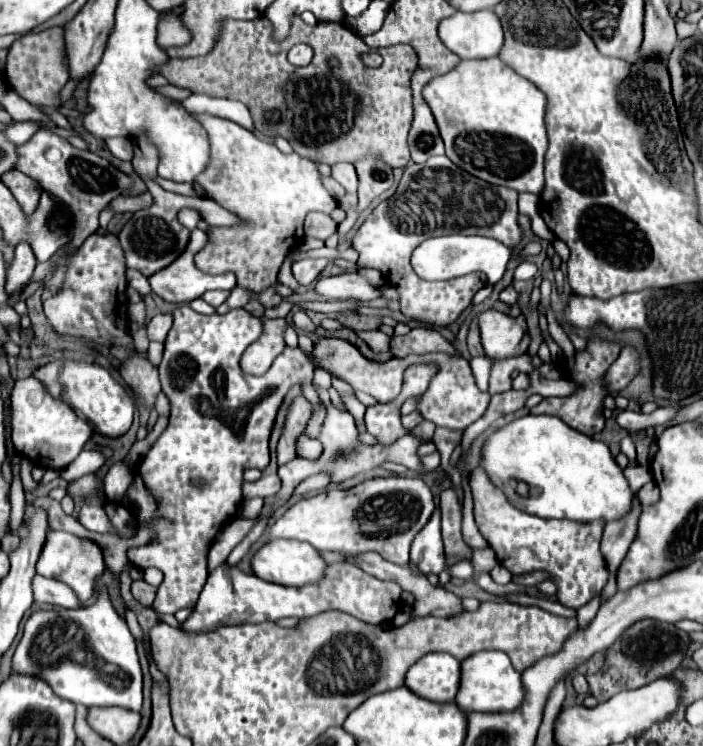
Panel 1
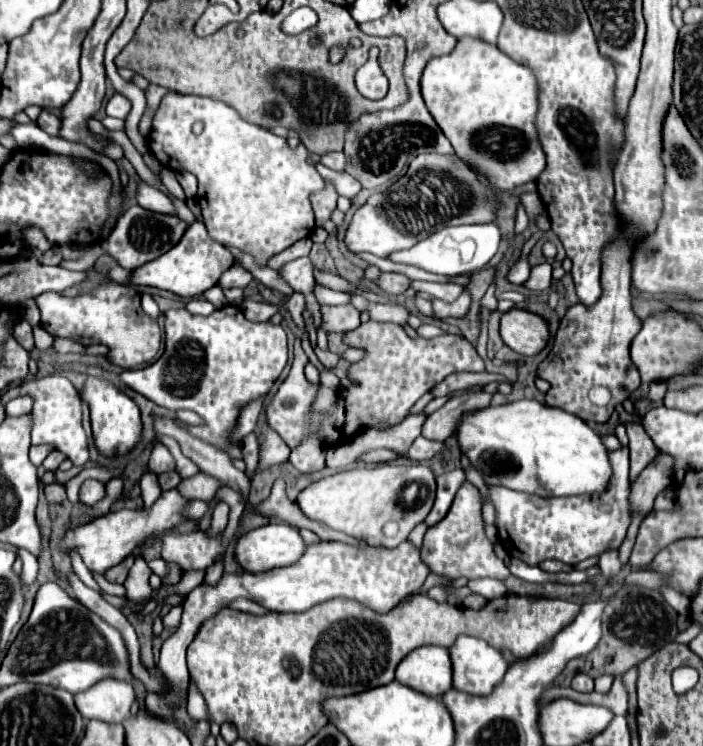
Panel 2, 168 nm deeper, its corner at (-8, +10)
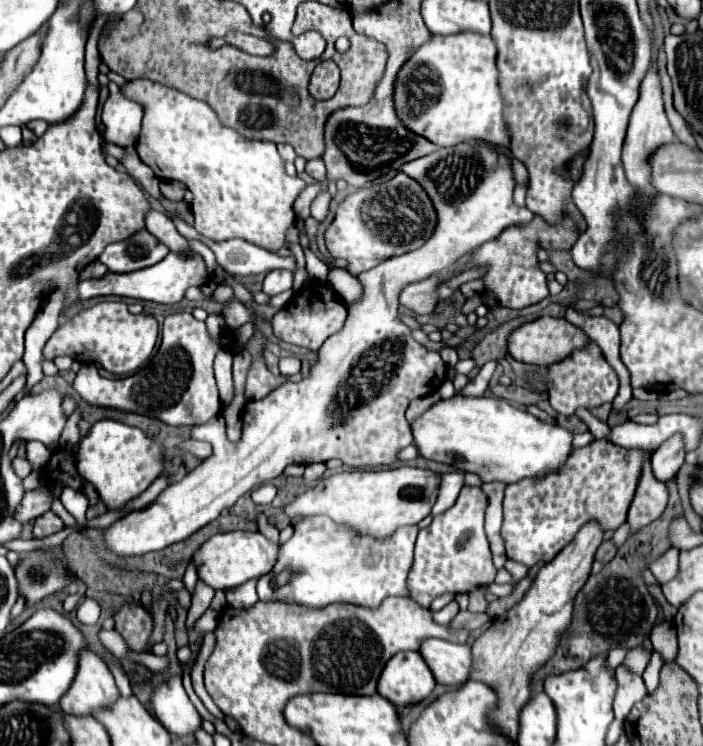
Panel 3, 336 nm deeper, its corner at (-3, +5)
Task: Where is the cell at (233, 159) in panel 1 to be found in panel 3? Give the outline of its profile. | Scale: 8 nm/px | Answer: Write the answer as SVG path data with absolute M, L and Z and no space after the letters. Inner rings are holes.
M149 79L129 81L123 89L125 97L135 99L145 107L141 135L137 139L137 153L143 163L149 163L155 169L155 175L165 181L181 181L193 194L191 210L194 216L193 227L213 241L227 239L245 239L271 253L277 253L285 247L285 233L295 227L297 215L293 203L307 183L297 181L299 177L289 177L283 169L283 161L277 157L277 147L271 141L253 141L239 135L235 129L225 127L217 113L203 101L191 99L189 95L175 91L171 87L153 83Z

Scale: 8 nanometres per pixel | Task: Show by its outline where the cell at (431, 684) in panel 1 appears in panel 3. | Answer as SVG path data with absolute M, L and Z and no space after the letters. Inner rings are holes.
M407 651L391 657L379 679L379 693L389 701L395 701L395 705L405 707L427 699L435 685L435 677L425 659L417 651Z

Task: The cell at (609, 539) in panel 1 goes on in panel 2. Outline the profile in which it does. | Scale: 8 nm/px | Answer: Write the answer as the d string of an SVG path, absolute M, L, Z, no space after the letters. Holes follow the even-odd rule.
M660 452L656 460L652 460L652 464L648 464L638 476L638 480L632 484L632 512L648 514L652 510L654 498L668 484L672 484L672 456L664 456Z

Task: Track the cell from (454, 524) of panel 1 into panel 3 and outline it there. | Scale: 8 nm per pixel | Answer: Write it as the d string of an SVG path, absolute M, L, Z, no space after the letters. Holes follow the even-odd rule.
M463 487L461 495L457 499L457 503L445 511L443 515L433 517L431 525L419 531L415 543L415 561L409 573L409 583L407 587L411 589L411 599L415 599L419 605L429 607L431 601L443 593L465 593L469 591L473 585L489 585L495 581L497 569L491 561L491 551L489 551L489 543L483 531L483 515L485 515L485 507L487 507L487 497L481 491L481 487Z

